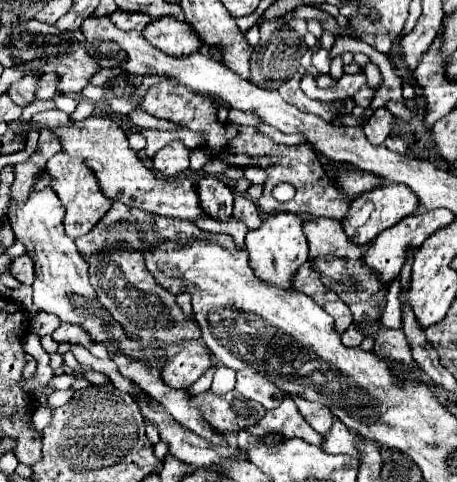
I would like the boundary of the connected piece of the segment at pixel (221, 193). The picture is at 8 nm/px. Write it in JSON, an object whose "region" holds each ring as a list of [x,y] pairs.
{"region":[[[215,176],[201,178],[197,194],[199,204],[203,206],[203,210],[207,210],[207,216],[211,216],[217,222],[227,222],[231,218],[233,190],[227,188],[223,182],[219,182]]]}

